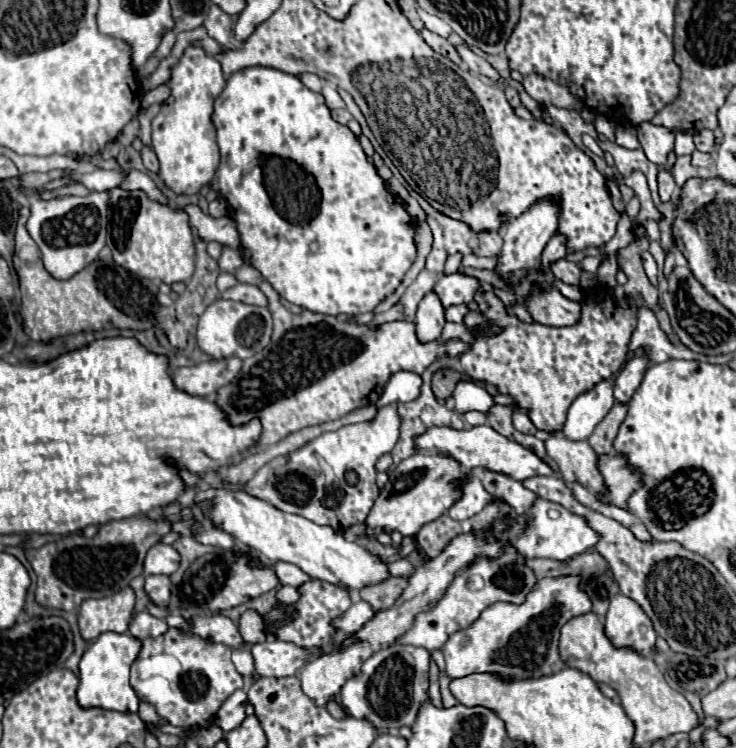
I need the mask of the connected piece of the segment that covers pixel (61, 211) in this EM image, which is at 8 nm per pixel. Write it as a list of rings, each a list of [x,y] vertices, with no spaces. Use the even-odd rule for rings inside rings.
[[[90,192],[86,198],[64,196],[56,200],[30,200],[30,218],[28,232],[32,240],[38,244],[44,260],[44,268],[56,280],[68,280],[76,276],[84,266],[92,264],[98,258],[98,252],[104,248],[106,240],[106,224],[108,224],[108,194],[106,192]]]

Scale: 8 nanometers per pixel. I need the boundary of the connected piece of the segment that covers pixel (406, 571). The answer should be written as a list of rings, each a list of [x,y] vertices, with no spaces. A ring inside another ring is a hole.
[[[396,560],[396,562],[392,562],[390,566],[388,566],[388,572],[392,574],[392,576],[402,576],[402,578],[410,578],[412,574],[414,574],[414,566],[408,562],[408,560]]]

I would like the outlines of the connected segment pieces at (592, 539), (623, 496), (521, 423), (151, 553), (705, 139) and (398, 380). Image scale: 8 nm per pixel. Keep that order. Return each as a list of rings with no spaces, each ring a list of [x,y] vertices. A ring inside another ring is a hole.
[[[538,498],[534,506],[528,512],[530,522],[526,532],[516,540],[516,548],[526,558],[552,558],[552,560],[570,560],[578,554],[582,554],[588,548],[594,548],[596,542],[600,542],[600,534],[588,526],[586,518],[580,518],[578,514],[572,514],[568,508]]]
[[[616,452],[598,456],[596,466],[606,486],[606,494],[598,496],[598,500],[628,510],[628,498],[640,488],[640,472],[632,470],[632,466],[628,466],[628,458]]]
[[[514,412],[512,414],[512,422],[514,422],[514,428],[522,434],[536,434],[536,428],[534,424],[530,422],[530,418],[526,414],[520,414],[520,412]]]
[[[156,544],[148,550],[146,554],[146,560],[144,560],[144,576],[150,576],[150,574],[164,574],[164,576],[170,576],[178,570],[178,564],[180,564],[180,556],[178,552],[168,546],[168,544]]]
[[[702,130],[698,134],[694,134],[694,144],[696,144],[696,150],[700,152],[716,152],[716,144],[714,144],[714,132],[710,130]]]
[[[412,372],[392,374],[392,378],[384,388],[384,394],[376,402],[376,408],[398,404],[398,402],[412,402],[420,396],[420,388],[422,388],[422,378],[418,374]]]

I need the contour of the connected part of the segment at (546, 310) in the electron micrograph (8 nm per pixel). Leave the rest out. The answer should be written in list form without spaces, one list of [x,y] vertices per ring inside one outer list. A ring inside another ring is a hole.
[[[556,288],[530,296],[526,304],[532,318],[544,326],[574,326],[580,320],[582,304],[564,298]]]

